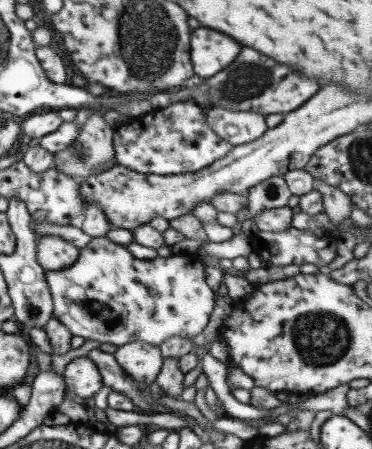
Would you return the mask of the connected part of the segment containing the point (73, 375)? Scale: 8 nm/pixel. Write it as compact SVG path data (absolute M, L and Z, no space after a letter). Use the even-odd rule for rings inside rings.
M77 358L69 362L63 372L68 390L90 403L101 390L103 379L95 364L88 358Z

